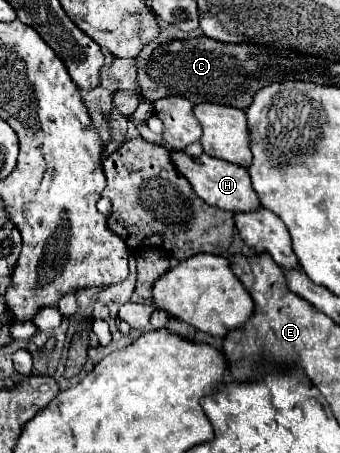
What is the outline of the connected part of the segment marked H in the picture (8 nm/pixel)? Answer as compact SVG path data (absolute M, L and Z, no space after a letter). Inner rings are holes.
M172 152L172 162L174 166L178 168L178 172L188 178L188 182L192 184L194 192L210 206L220 206L220 208L226 208L230 212L238 212L238 210L256 210L260 206L260 200L252 188L252 182L250 182L250 174L246 168L238 166L238 164L232 164L232 162L226 162L226 160L218 160L218 158L212 158L208 154L202 154L198 158L194 156L188 156L184 152Z

